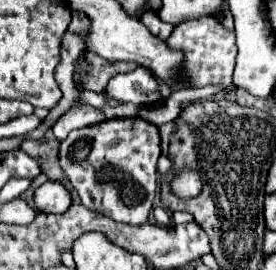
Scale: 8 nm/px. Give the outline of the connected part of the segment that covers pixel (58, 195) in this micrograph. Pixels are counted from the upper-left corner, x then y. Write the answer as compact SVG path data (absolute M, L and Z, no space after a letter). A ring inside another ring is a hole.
M45 182L35 190L35 208L45 214L63 214L71 206L71 194L61 182Z

